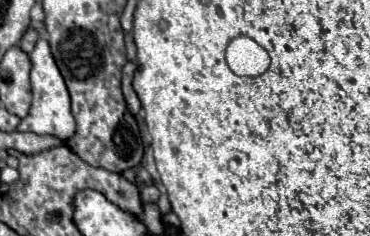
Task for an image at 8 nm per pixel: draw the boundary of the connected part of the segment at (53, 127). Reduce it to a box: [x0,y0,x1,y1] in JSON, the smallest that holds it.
[18,39,74,141]

